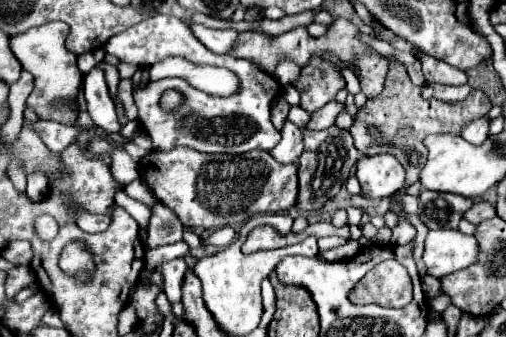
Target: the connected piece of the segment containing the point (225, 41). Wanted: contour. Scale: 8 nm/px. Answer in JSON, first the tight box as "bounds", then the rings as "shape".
{"bounds":[190,25,238,53],"shape":[[[190,25],[192,33],[214,53],[232,53],[236,43],[238,43],[238,31],[234,29],[224,29],[224,31],[214,31],[204,25]]]}

